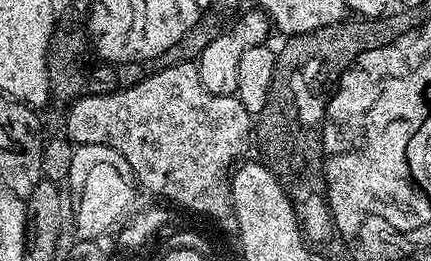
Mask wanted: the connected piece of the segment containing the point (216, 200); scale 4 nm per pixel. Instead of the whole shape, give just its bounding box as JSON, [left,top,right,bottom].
[67,61,251,230]

